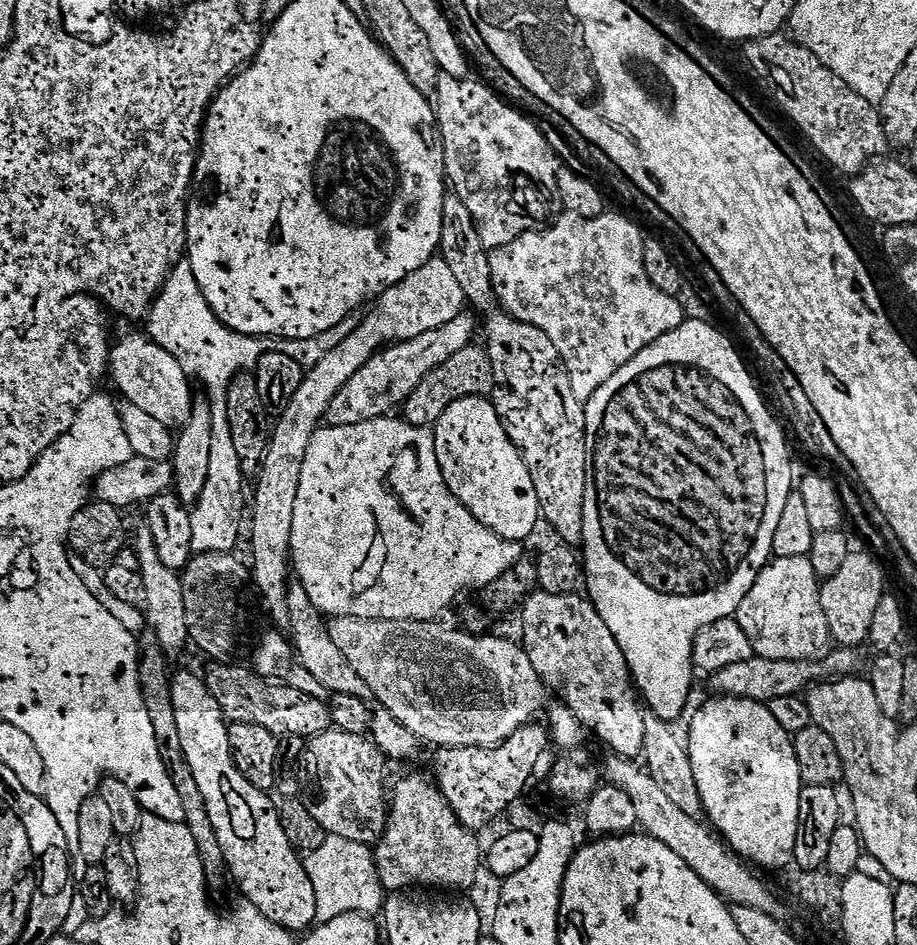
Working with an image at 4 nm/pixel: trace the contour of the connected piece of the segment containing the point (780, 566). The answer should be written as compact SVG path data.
M807 556L773 559L758 574L738 613L755 655L771 660L815 660L829 651L832 632L820 601L822 584L816 581L812 562Z

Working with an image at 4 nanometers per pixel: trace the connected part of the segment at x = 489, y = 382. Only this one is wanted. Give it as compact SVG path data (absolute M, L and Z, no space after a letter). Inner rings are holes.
M473 342L455 354L444 365L433 370L410 394L408 400L402 405L403 419L419 428L428 428L439 422L445 410L454 406L462 398L491 397L493 395L491 392L495 390L496 384L498 388L498 373L492 356L488 353L487 347L480 345L479 348L479 343Z

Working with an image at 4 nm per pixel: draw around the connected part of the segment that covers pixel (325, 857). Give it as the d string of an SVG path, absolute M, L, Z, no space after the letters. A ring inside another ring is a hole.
M330 834L320 849L305 857L305 868L317 886L317 919L328 922L344 913L379 913L386 902L386 889L377 872L375 853L369 845Z

